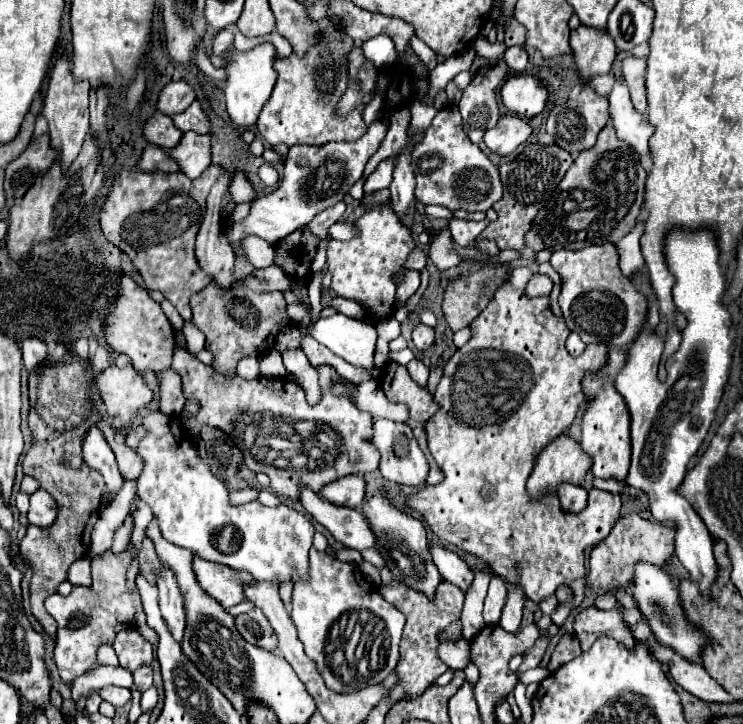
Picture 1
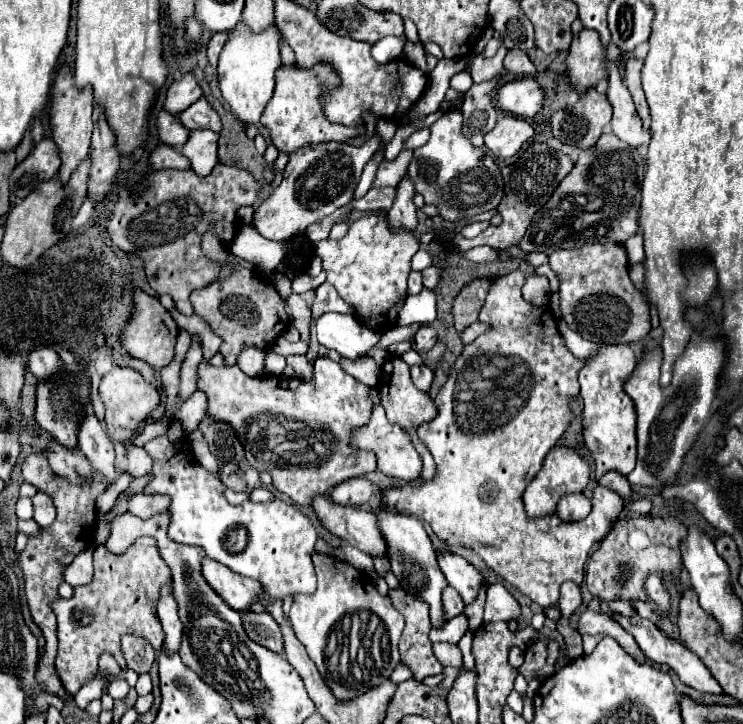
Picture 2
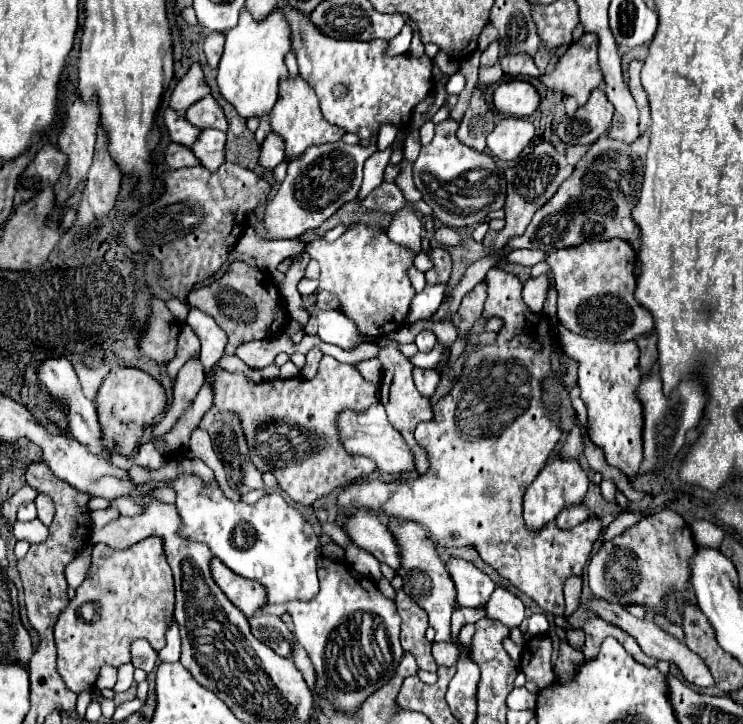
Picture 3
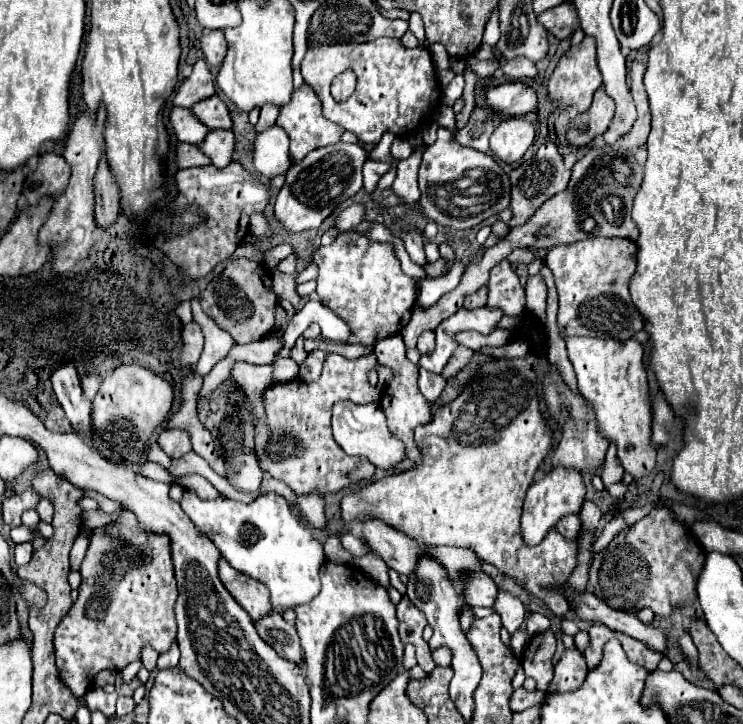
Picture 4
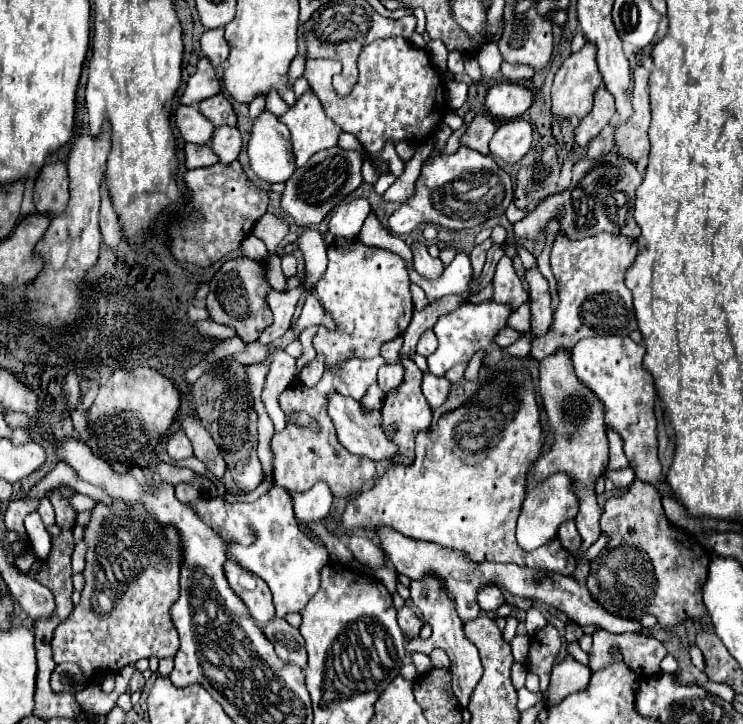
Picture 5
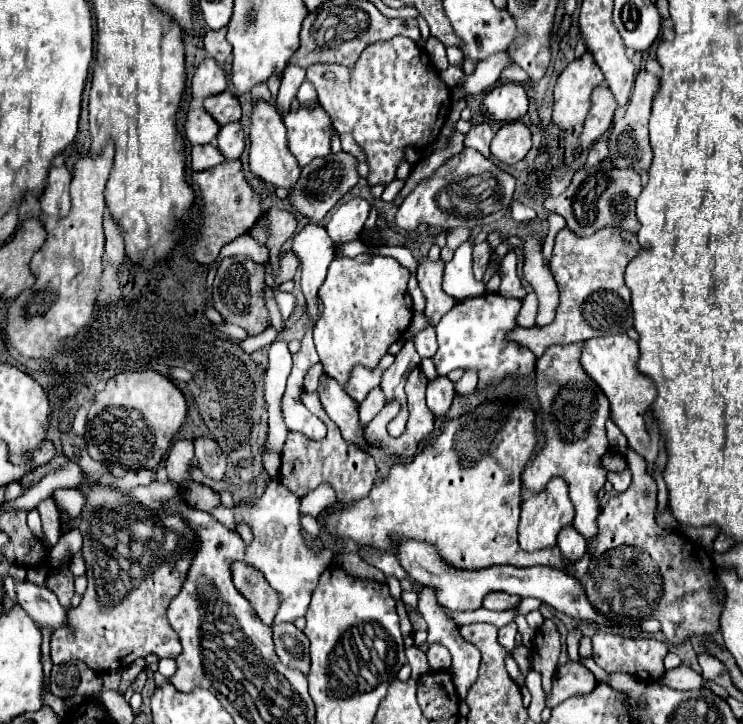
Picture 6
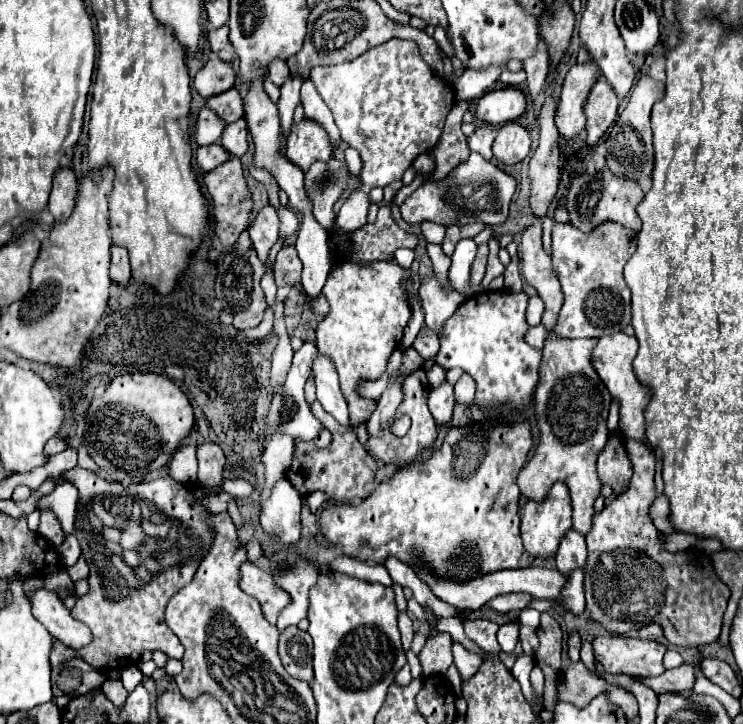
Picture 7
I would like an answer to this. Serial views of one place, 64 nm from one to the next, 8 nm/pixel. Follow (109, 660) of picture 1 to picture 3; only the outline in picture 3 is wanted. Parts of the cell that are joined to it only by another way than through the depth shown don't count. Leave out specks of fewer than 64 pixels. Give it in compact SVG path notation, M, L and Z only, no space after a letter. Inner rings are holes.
M104 664L104 666L100 668L100 676L98 676L98 680L96 680L96 688L98 688L98 690L112 688L112 686L116 684L116 674L118 674L118 670L116 670L114 666Z

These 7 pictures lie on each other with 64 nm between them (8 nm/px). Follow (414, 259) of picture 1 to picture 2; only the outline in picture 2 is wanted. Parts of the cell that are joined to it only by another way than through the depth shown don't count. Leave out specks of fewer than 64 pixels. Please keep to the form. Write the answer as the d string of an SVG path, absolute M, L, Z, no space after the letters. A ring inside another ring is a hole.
M422 248L412 256L412 270L424 270L424 268L428 268L430 264L432 264L432 260L430 260L428 252L422 250Z

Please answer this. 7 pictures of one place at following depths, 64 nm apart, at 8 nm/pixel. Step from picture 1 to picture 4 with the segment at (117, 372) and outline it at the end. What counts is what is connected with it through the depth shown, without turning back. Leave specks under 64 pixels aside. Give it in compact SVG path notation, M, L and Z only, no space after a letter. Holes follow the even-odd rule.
M118 366L100 386L94 402L92 402L92 416L94 416L94 436L92 446L108 460L116 464L134 466L136 458L144 458L146 444L152 438L152 430L164 426L172 408L172 386L156 376L152 370L142 366Z

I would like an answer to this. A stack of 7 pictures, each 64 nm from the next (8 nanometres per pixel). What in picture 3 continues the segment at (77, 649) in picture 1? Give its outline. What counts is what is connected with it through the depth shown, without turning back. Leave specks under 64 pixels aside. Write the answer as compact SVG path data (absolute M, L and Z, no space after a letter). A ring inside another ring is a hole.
M144 538L122 552L97 543L90 557L88 578L78 586L76 596L64 612L60 612L54 630L60 676L74 694L80 694L96 682L102 664L118 668L130 662L130 644L136 638L146 638L160 652L166 644L166 622L174 614L174 580L158 538ZM88 602L96 604L98 620L82 620L80 608Z

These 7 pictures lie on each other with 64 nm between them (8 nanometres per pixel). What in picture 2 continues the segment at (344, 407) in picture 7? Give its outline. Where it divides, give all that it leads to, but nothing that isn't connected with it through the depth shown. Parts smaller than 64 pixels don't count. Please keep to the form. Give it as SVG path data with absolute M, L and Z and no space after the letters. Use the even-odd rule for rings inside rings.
M376 406L374 412L372 412L372 418L368 422L368 426L360 428L354 432L354 438L352 442L362 448L362 450L372 450L376 456L378 456L378 470L390 478L398 478L398 480L404 480L404 482L414 482L420 478L420 472L422 472L422 458L420 454L416 452L408 432L404 432L404 428L400 428L398 424L392 424L388 418L386 418L386 412L382 406Z

